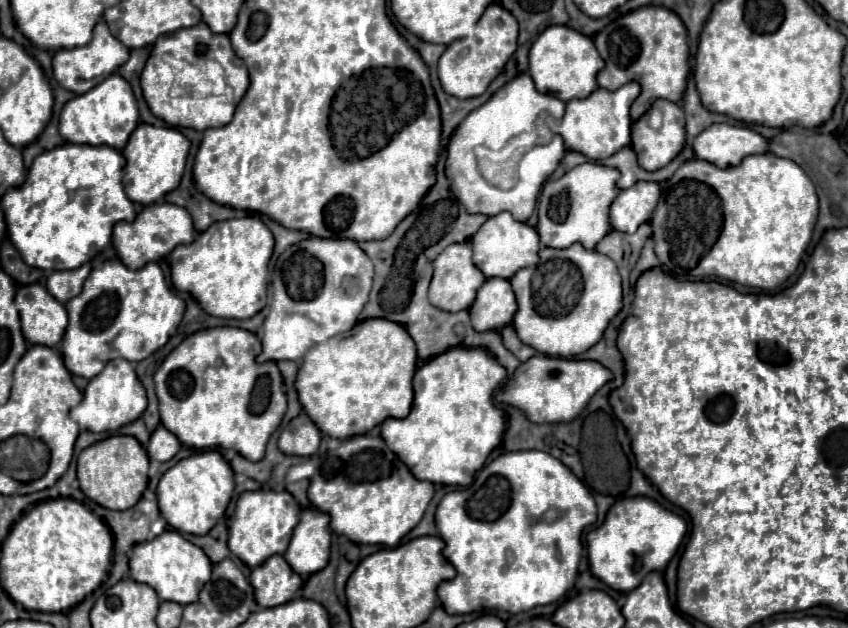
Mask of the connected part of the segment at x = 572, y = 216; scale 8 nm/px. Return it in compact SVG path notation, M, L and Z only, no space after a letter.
M584 162L568 170L562 178L550 180L544 184L538 198L538 234L542 246L550 248L568 248L574 242L580 242L592 250L608 232L610 232L610 204L618 196L618 168L600 166L594 162Z

